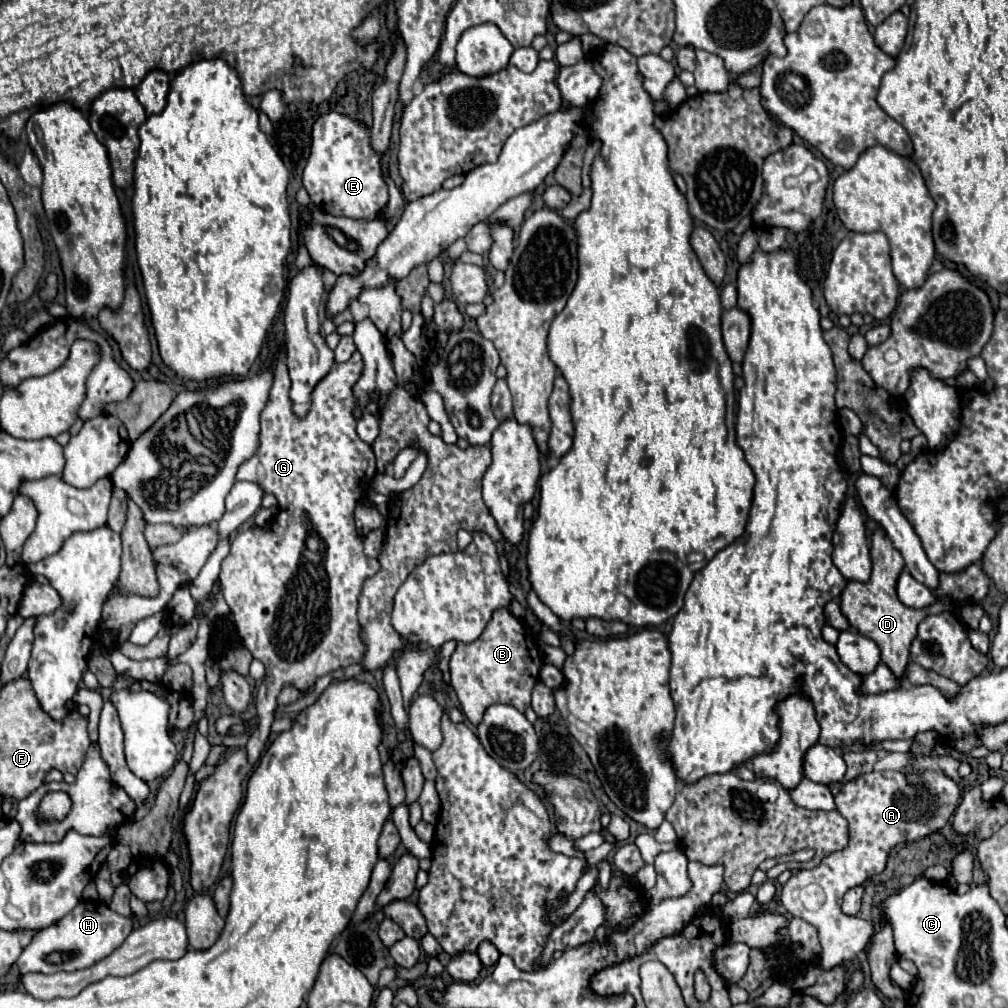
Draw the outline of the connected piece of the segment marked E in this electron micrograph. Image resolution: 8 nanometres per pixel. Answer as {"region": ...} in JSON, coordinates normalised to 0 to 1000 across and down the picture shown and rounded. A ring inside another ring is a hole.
{"region":[[[326,111],[311,123],[309,155],[301,171],[301,185],[311,200],[320,202],[320,208],[330,214],[372,218],[384,202],[384,183],[378,177],[378,155],[366,145],[366,129],[348,117]]]}

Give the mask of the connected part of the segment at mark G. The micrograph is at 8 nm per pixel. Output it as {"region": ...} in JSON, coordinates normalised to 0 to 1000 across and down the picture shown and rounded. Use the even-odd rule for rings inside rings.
{"region":[[[352,349],[344,359],[330,361],[328,369],[311,387],[309,407],[303,415],[295,417],[287,401],[287,371],[283,369],[283,357],[271,359],[271,383],[263,407],[259,409],[259,429],[255,448],[237,462],[233,476],[255,478],[265,490],[277,496],[277,510],[267,524],[245,524],[229,536],[227,552],[219,560],[217,575],[221,579],[223,597],[229,603],[229,615],[233,619],[237,635],[259,655],[265,663],[263,675],[255,685],[253,698],[257,710],[257,722],[245,736],[247,758],[253,758],[263,744],[269,728],[269,718],[277,706],[275,690],[283,681],[291,681],[297,687],[305,687],[314,673],[346,659],[354,659],[362,647],[356,635],[354,619],[354,593],[360,577],[376,567],[376,556],[366,554],[360,548],[360,532],[356,532],[350,506],[358,496],[366,476],[370,474],[372,452],[352,429],[350,417],[350,381],[358,373],[360,357]]]}

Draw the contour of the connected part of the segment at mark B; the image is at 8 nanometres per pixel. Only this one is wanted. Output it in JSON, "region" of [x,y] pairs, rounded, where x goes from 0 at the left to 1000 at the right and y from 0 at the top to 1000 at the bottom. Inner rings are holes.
{"region":[[[495,603],[483,617],[481,627],[469,639],[461,639],[459,645],[451,645],[447,651],[447,681],[461,712],[469,720],[475,720],[481,704],[493,696],[503,696],[521,708],[527,700],[527,687],[537,675],[537,661],[535,643],[529,637],[523,639],[521,621],[503,603]]]}

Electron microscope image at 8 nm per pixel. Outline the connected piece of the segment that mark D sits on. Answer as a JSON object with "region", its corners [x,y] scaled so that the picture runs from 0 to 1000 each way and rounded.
{"region":[[[874,522],[866,528],[866,534],[864,534],[864,558],[866,558],[866,567],[860,577],[848,577],[848,575],[840,577],[840,581],[834,589],[834,603],[836,603],[836,609],[840,611],[844,623],[848,623],[856,631],[864,633],[872,641],[874,655],[884,663],[884,667],[888,671],[896,671],[900,657],[902,657],[902,641],[904,641],[906,633],[910,631],[912,617],[920,609],[943,605],[943,599],[938,595],[932,595],[918,605],[906,605],[906,603],[900,603],[894,599],[894,595],[890,593],[890,575],[898,562],[898,556],[896,556],[894,548],[886,544],[884,536],[880,534],[880,530]]]}

